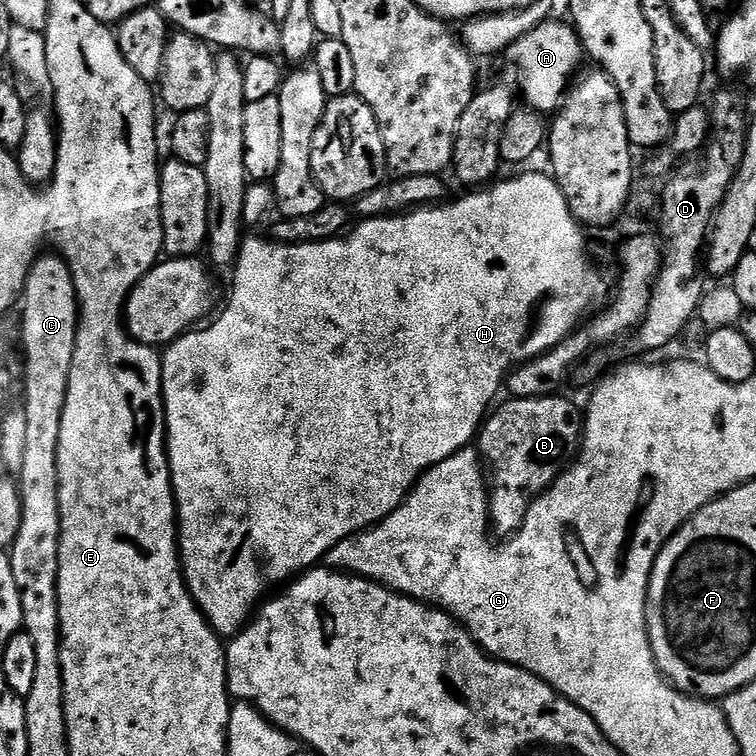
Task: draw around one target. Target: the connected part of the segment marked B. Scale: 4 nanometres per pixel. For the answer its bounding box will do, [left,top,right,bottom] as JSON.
[478,394,582,534]

